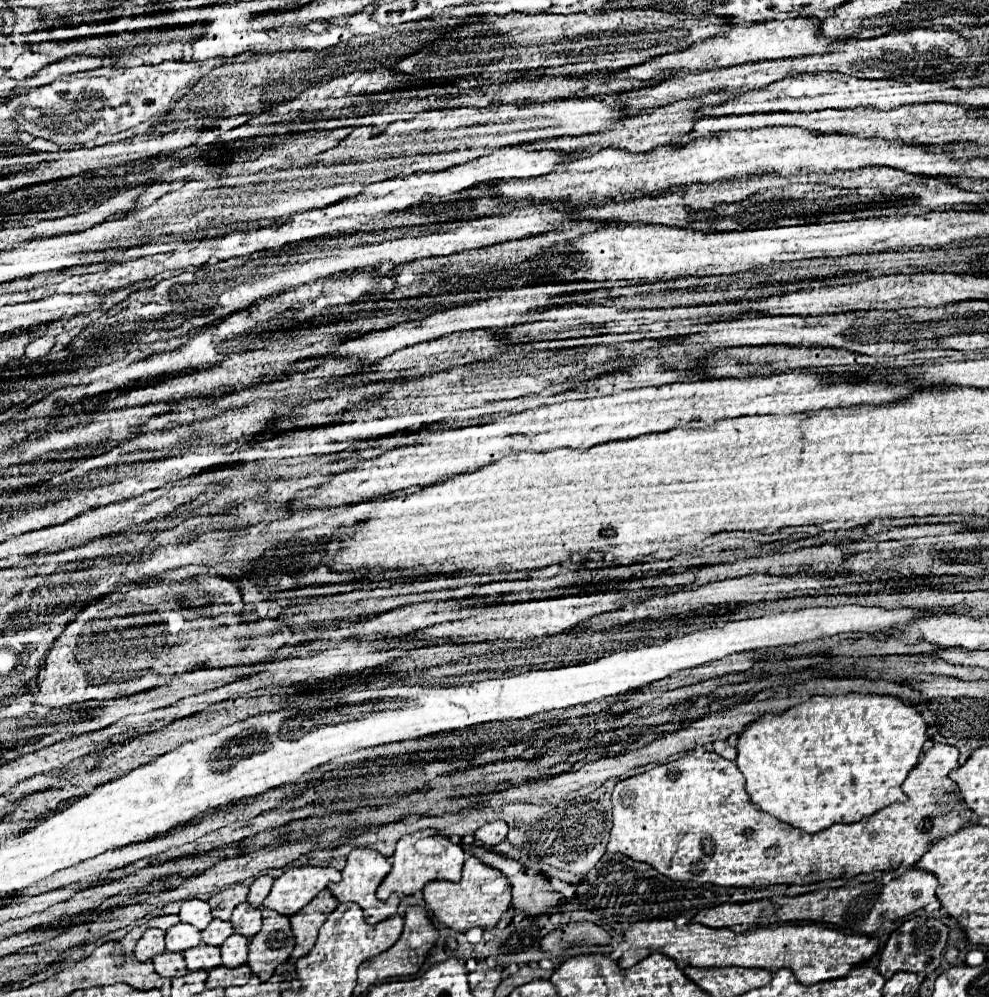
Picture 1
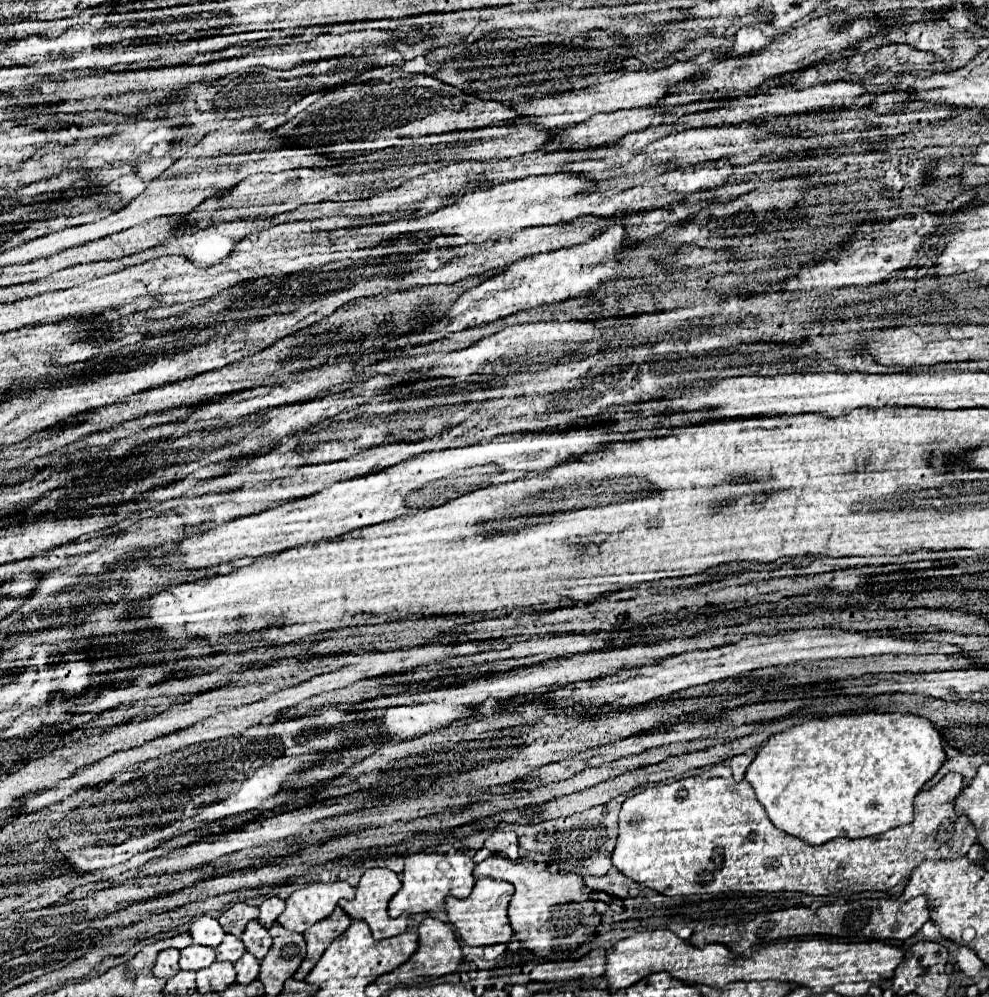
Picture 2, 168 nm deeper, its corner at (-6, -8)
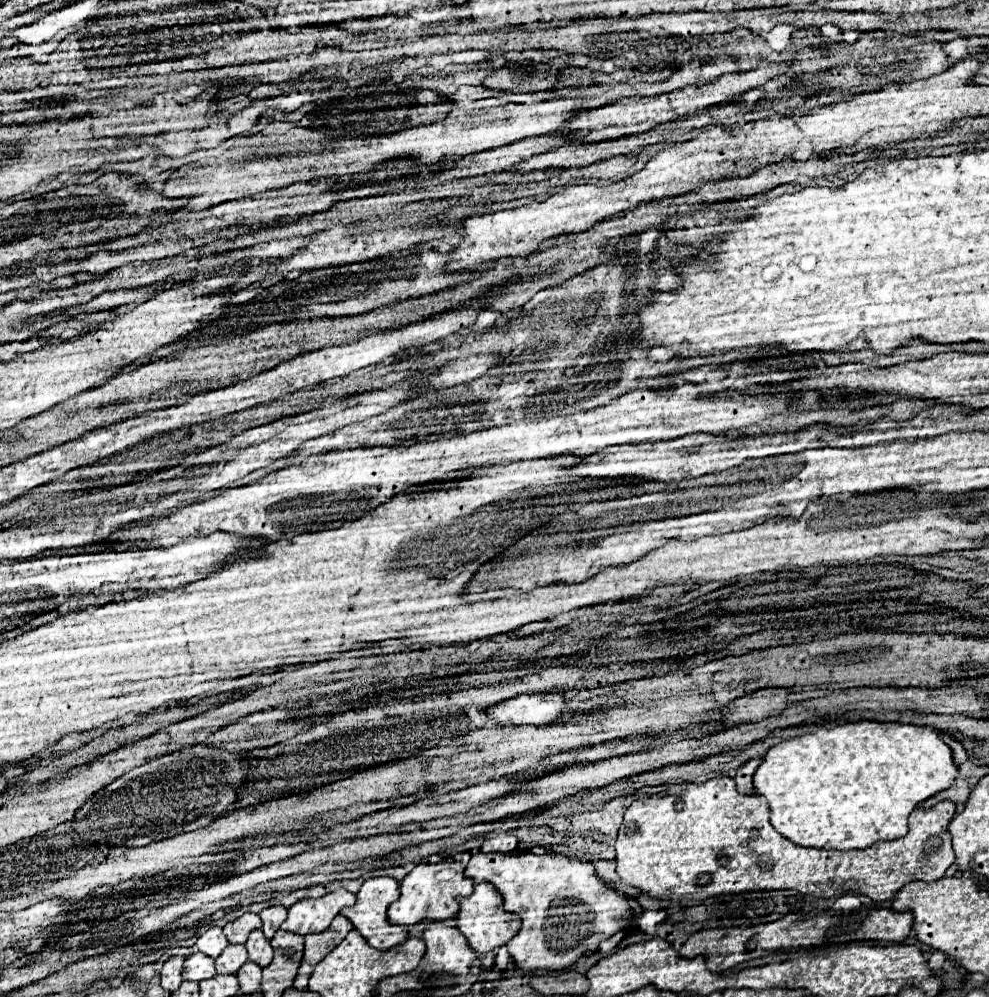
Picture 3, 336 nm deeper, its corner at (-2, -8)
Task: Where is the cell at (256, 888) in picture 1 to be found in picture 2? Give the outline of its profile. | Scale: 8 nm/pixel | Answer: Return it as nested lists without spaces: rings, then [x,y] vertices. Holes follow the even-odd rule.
[[[269,897],[263,901],[263,905],[259,907],[261,915],[259,915],[259,923],[265,925],[265,929],[271,929],[271,925],[277,921],[277,917],[283,913],[285,909],[285,901],[279,897]]]

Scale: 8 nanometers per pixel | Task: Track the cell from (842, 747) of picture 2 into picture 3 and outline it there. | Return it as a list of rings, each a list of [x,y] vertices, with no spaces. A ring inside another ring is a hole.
[[[855,721],[831,729],[817,727],[813,733],[771,747],[753,775],[753,787],[767,799],[771,825],[783,837],[801,847],[847,851],[871,847],[881,839],[903,837],[907,833],[907,817],[917,803],[951,787],[955,777],[957,765],[939,731],[905,723]]]

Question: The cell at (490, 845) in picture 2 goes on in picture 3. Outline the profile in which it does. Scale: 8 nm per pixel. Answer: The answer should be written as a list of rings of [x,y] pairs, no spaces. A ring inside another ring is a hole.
[[[499,833],[499,835],[493,835],[493,837],[487,837],[483,841],[483,847],[481,851],[483,853],[509,853],[517,847],[517,837],[515,835],[509,835],[509,833]]]

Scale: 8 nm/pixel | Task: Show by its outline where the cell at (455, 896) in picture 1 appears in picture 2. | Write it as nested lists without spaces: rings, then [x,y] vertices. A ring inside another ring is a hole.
[[[479,879],[467,899],[453,899],[447,897],[447,917],[449,923],[455,927],[459,937],[467,945],[497,945],[497,943],[509,943],[513,937],[513,929],[507,917],[507,905],[513,895],[513,885],[499,881],[499,879]]]

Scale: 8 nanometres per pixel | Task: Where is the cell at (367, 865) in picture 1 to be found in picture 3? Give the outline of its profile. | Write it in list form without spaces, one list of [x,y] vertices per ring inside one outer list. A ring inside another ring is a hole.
[[[371,877],[361,885],[355,905],[341,909],[341,915],[345,915],[353,923],[353,927],[367,939],[371,947],[385,951],[403,943],[409,937],[405,925],[391,925],[387,919],[387,907],[397,899],[399,899],[399,883],[393,877]]]

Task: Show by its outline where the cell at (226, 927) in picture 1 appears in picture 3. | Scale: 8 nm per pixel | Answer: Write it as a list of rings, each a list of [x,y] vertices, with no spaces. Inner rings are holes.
[[[229,943],[225,947],[225,953],[221,953],[221,957],[215,959],[215,969],[217,973],[237,973],[245,961],[247,961],[247,949],[243,945]]]

